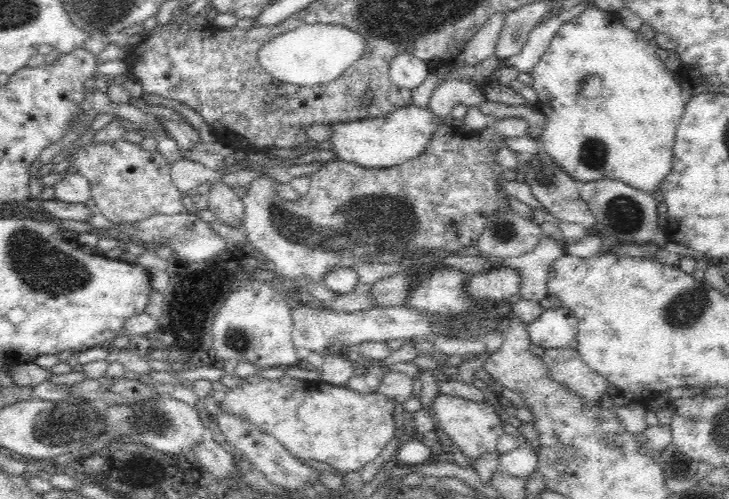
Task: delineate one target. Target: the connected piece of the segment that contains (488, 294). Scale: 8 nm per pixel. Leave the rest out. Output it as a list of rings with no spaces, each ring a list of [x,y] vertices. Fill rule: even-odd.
[[[498,266],[488,272],[468,275],[466,291],[472,299],[491,305],[506,301],[518,294],[521,289],[521,276],[514,269]]]

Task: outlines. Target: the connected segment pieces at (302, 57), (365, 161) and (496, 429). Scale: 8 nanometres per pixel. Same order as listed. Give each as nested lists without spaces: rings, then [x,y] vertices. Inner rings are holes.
[[[303,24],[275,36],[259,50],[259,63],[271,77],[286,84],[313,87],[336,80],[363,54],[364,37],[342,25]]]
[[[408,105],[386,116],[368,120],[348,120],[332,124],[330,144],[338,160],[364,168],[390,168],[419,158],[427,150],[428,142],[438,124],[450,124],[452,118],[438,118],[428,107]]]
[[[438,393],[432,404],[432,412],[436,415],[438,426],[444,430],[444,434],[451,440],[451,450],[460,450],[472,463],[482,454],[496,452],[496,442],[504,434],[501,419],[497,412],[486,402],[472,401],[462,397],[456,397]]]

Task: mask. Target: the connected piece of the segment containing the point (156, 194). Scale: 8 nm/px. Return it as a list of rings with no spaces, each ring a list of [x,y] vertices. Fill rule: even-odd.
[[[93,131],[88,133],[82,140],[75,143],[74,145],[74,152],[70,153],[68,156],[72,156],[74,154],[74,163],[72,163],[73,169],[76,169],[76,173],[86,177],[88,179],[88,184],[91,188],[91,198],[95,201],[96,206],[96,212],[103,214],[104,218],[106,220],[110,220],[110,222],[114,223],[122,223],[122,222],[138,222],[140,220],[144,220],[144,218],[150,218],[151,216],[154,216],[155,214],[167,214],[167,215],[177,215],[180,213],[186,213],[188,210],[184,205],[182,204],[182,198],[184,196],[183,193],[181,193],[176,186],[173,185],[170,173],[170,167],[167,161],[163,158],[162,155],[159,154],[159,151],[146,151],[142,147],[140,147],[140,144],[134,144],[126,139],[119,138],[115,141],[109,141],[107,143],[103,144],[95,144],[93,139],[91,139],[93,134]]]

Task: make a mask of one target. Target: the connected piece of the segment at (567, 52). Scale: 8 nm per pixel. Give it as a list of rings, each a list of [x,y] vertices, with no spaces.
[[[595,7],[588,8],[584,14],[580,14],[560,26],[555,32],[548,48],[545,50],[543,57],[529,70],[529,74],[532,77],[531,87],[538,96],[535,106],[545,116],[546,126],[544,130],[542,130],[540,138],[546,154],[554,160],[560,169],[572,176],[579,184],[600,179],[612,179],[615,181],[624,181],[628,186],[636,187],[638,191],[654,194],[654,192],[658,191],[660,186],[662,186],[663,180],[671,171],[674,157],[673,138],[675,137],[676,129],[684,114],[686,103],[691,99],[691,96],[680,90],[677,82],[677,74],[666,69],[666,65],[664,65],[665,61],[662,61],[660,57],[658,57],[658,54],[656,54],[657,48],[667,50],[675,48],[676,43],[672,41],[672,37],[664,33],[655,33],[654,40],[656,46],[653,46],[652,42],[644,38],[639,31],[624,27],[620,21],[620,15],[618,13],[604,12]]]

